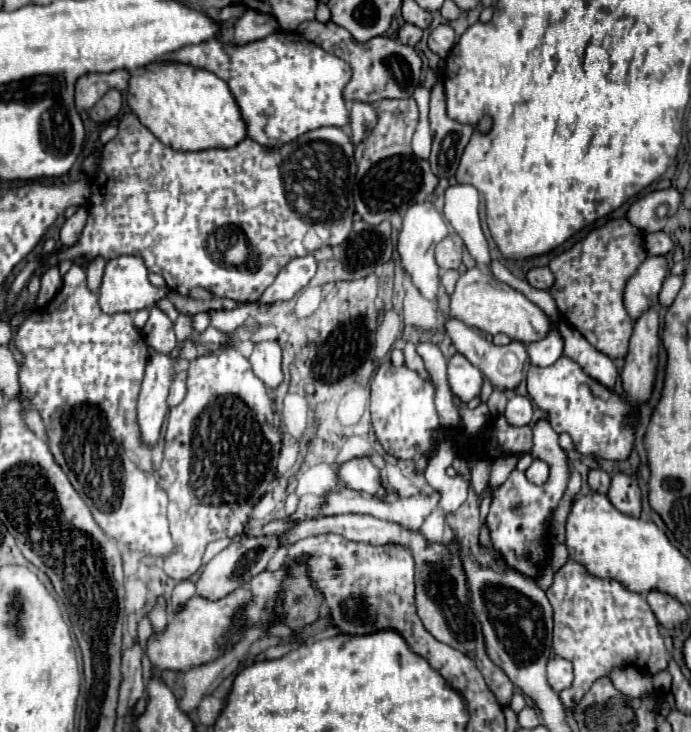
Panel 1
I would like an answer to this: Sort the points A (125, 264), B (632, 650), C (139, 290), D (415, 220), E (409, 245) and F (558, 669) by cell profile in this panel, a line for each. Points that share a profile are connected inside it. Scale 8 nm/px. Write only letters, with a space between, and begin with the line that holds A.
A C
B
D E
F

